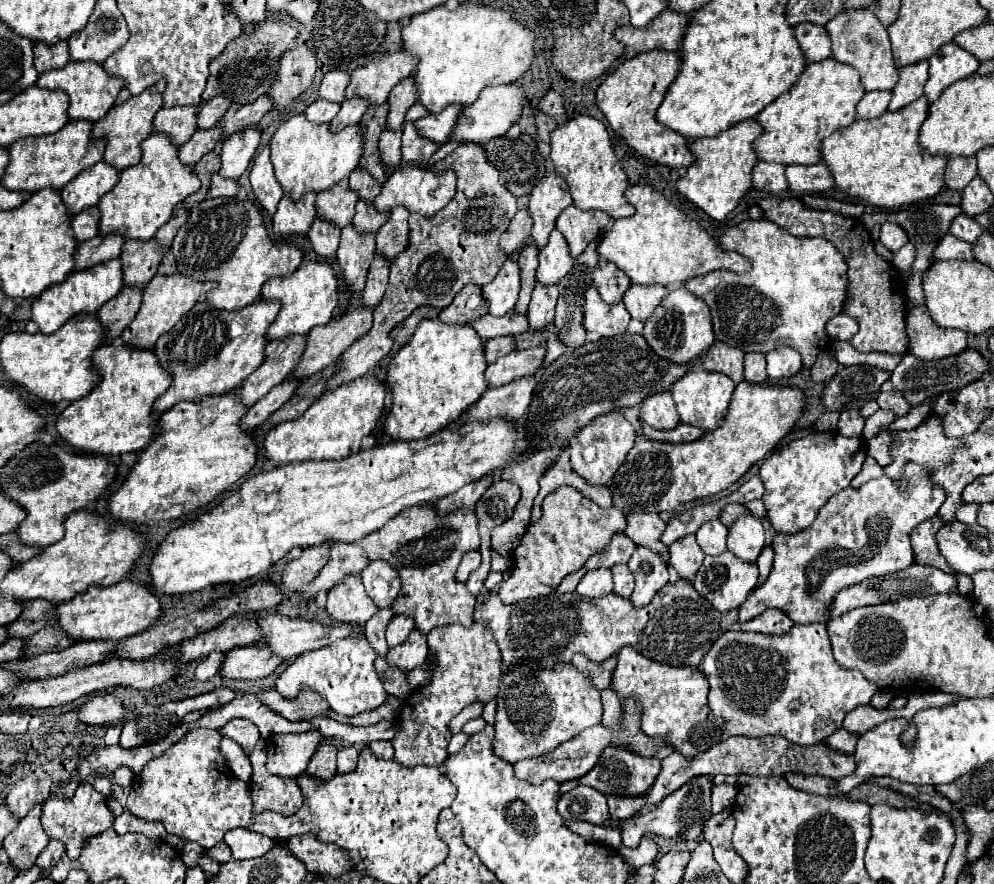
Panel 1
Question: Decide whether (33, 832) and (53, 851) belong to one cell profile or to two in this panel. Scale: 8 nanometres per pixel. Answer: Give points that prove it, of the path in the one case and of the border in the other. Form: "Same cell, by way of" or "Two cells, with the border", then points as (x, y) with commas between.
Two cells, with the border (36, 864), (36, 859), (38, 858), (38, 855), (44, 850), (44, 847), (46, 847), (46, 845), (48, 845), (48, 843), (51, 840)

